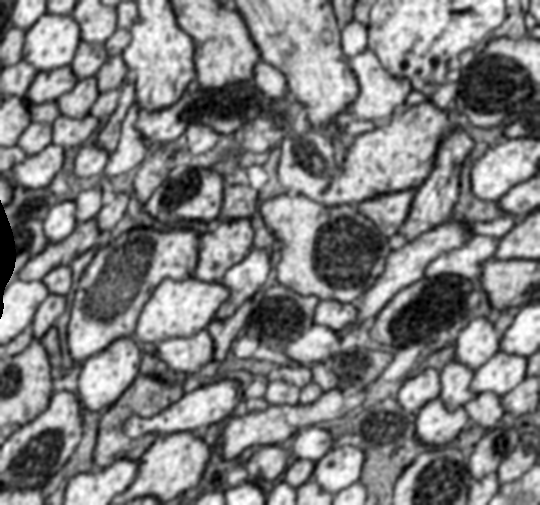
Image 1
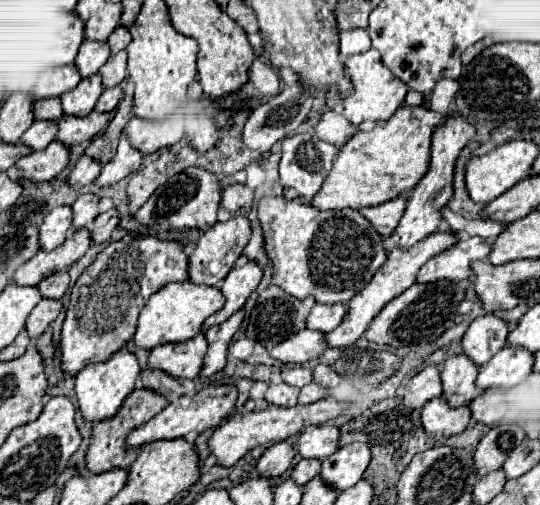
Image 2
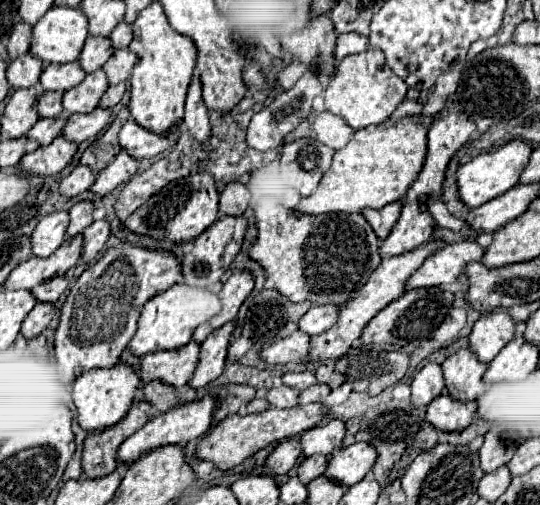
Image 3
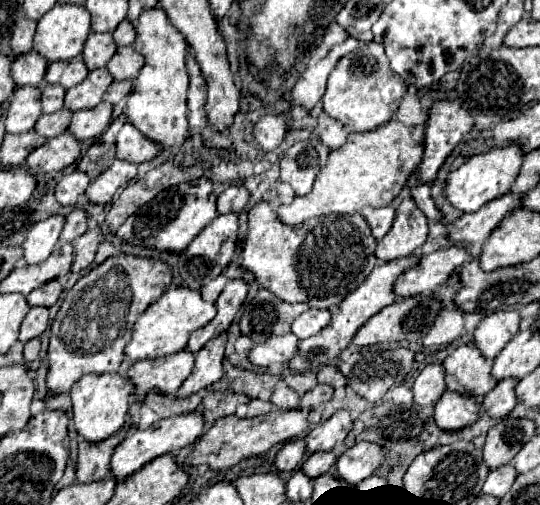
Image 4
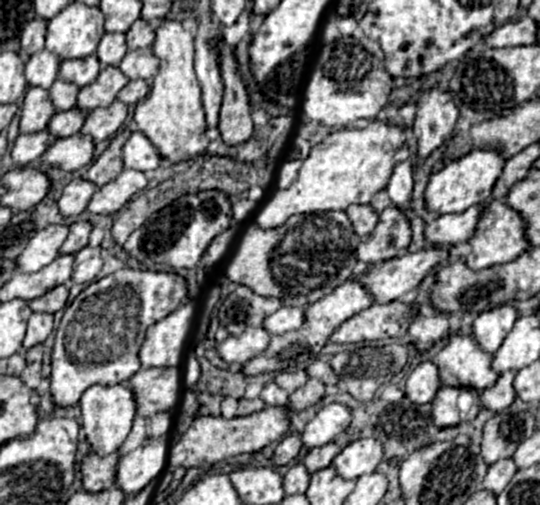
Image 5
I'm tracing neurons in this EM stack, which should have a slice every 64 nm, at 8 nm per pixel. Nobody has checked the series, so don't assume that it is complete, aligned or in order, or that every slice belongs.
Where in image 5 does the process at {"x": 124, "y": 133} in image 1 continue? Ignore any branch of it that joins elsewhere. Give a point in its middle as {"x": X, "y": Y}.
{"x": 110, "y": 199}

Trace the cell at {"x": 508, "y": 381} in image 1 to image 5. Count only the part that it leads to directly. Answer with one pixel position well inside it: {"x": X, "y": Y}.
{"x": 525, "y": 345}

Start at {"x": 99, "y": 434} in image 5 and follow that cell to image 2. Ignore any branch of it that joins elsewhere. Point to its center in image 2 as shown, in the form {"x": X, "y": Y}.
{"x": 100, "y": 388}

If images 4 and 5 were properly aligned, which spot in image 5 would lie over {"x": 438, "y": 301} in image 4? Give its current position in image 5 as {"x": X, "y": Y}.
{"x": 428, "y": 298}

